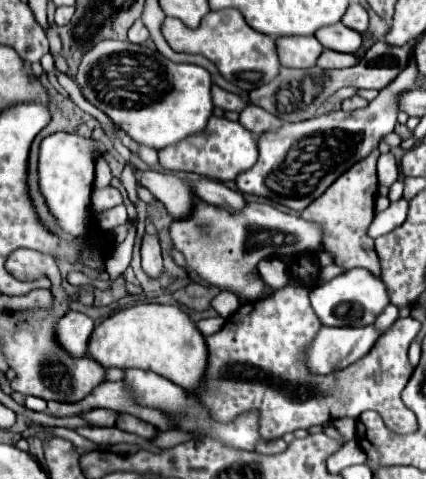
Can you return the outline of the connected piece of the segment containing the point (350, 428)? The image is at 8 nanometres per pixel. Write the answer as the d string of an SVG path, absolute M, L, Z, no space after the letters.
M339 418L339 420L333 420L333 426L347 438L351 440L355 436L355 420L353 418Z

